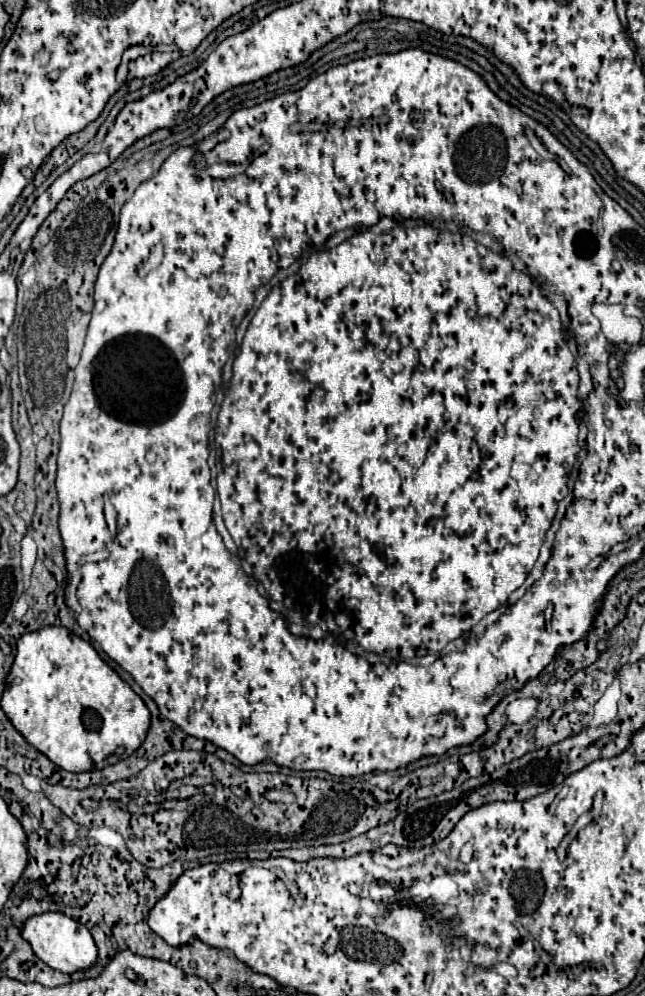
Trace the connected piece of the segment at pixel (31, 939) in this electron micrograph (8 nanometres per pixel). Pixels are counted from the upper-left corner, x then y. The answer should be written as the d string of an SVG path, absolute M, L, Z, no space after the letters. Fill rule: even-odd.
M42 913L42 915L28 917L20 929L20 935L22 935L22 939L26 939L30 943L32 951L38 959L42 959L48 967L62 971L62 973L88 969L98 957L96 943L90 937L90 931L64 913Z

